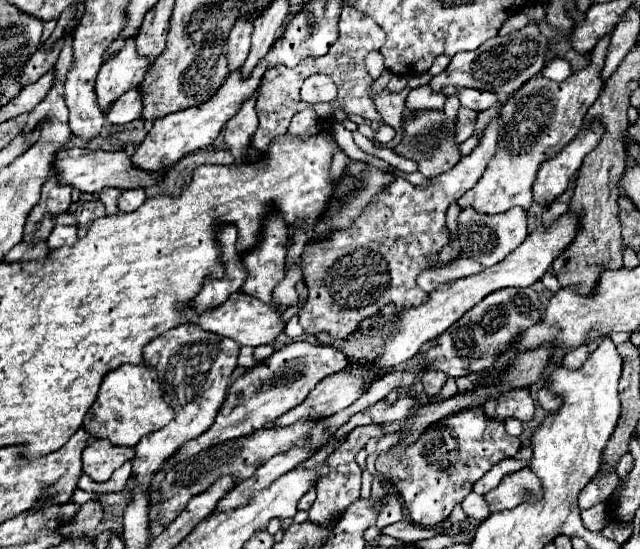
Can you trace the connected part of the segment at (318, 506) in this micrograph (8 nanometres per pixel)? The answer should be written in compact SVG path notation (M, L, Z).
M377 425L375 427L359 427L351 435L347 435L345 441L327 457L325 463L329 467L329 473L323 475L323 477L319 477L319 481L317 481L317 499L311 505L311 509L309 509L309 521L319 523L319 525L327 525L333 519L339 519L341 513L343 513L343 509L347 509L347 505L351 505L351 503L355 503L359 499L361 467L357 465L355 455L357 455L359 449L363 449L363 445L367 443L367 439L381 437L381 435L383 435L383 429L379 429Z

